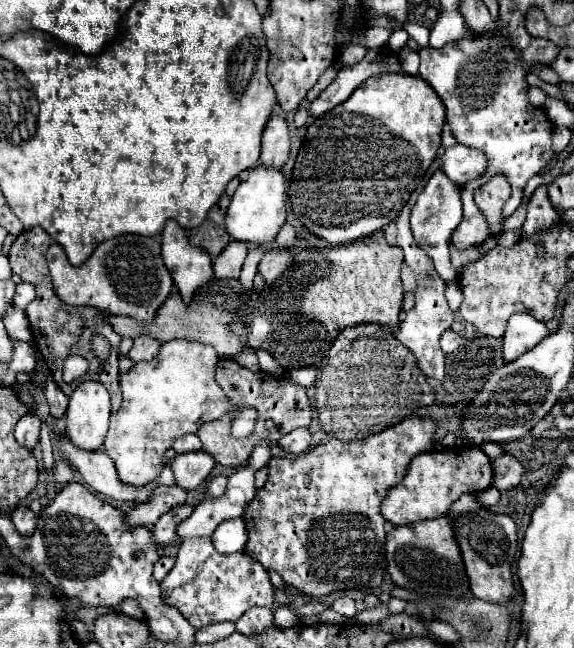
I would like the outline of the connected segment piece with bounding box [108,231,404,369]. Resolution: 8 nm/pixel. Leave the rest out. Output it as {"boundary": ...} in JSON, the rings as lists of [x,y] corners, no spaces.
{"boundary":[[[378,231],[370,237],[358,239],[354,243],[334,247],[334,249],[304,249],[296,253],[296,263],[282,273],[272,283],[266,283],[260,291],[244,291],[238,279],[212,279],[204,287],[200,287],[194,303],[184,305],[178,293],[170,295],[162,311],[154,321],[130,321],[130,317],[114,317],[108,315],[114,331],[120,337],[138,337],[138,335],[152,335],[160,343],[168,343],[174,339],[190,339],[198,343],[212,345],[220,357],[234,357],[234,353],[243,351],[241,338],[230,331],[230,323],[242,321],[246,324],[244,345],[254,349],[268,351],[280,365],[292,367],[318,367],[322,357],[330,351],[330,345],[338,337],[338,333],[346,327],[354,327],[360,323],[378,323],[388,329],[398,329],[400,311],[402,311],[402,281],[400,281],[400,267],[402,267],[402,251],[398,247],[390,247],[384,239],[384,233]]]}

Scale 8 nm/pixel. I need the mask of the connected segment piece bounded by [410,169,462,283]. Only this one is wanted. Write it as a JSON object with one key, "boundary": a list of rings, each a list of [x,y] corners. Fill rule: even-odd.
{"boundary":[[[436,171],[432,179],[428,181],[426,189],[420,193],[414,209],[412,209],[412,235],[418,243],[420,249],[426,251],[426,255],[434,261],[434,267],[438,275],[450,283],[456,279],[456,271],[450,265],[450,251],[448,251],[448,241],[452,231],[458,227],[462,221],[462,197],[460,197],[460,185],[454,185],[444,171]]]}

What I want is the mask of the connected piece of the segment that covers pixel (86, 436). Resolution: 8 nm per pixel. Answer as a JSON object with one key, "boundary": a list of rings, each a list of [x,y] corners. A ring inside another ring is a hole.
{"boundary":[[[84,381],[70,397],[66,437],[84,451],[98,451],[104,443],[110,417],[110,395],[98,381]]]}

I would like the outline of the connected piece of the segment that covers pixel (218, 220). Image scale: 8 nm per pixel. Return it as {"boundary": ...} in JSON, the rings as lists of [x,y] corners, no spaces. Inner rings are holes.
{"boundary":[[[222,195],[220,201],[210,209],[208,219],[202,223],[202,227],[196,227],[188,233],[190,243],[206,251],[212,259],[216,259],[224,251],[224,247],[230,243],[230,235],[226,233],[226,227],[224,227],[228,205],[230,205],[230,197]]]}

